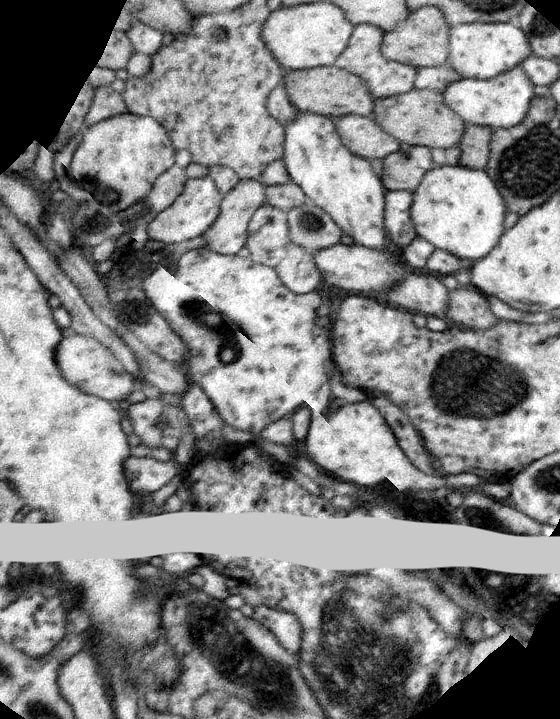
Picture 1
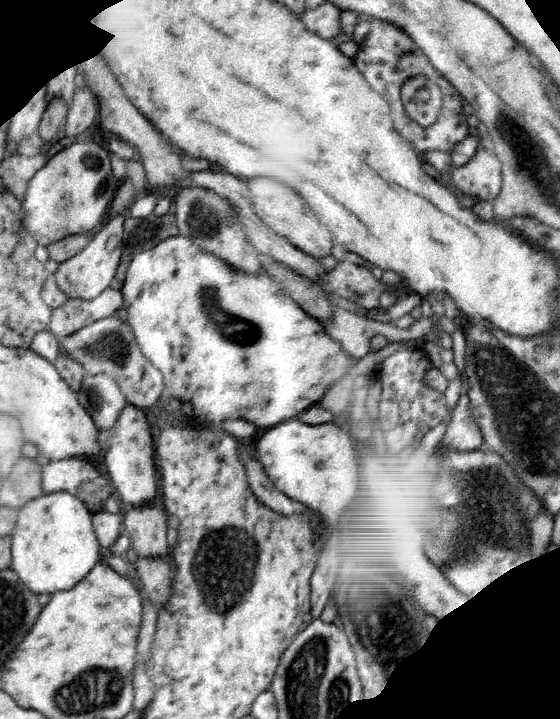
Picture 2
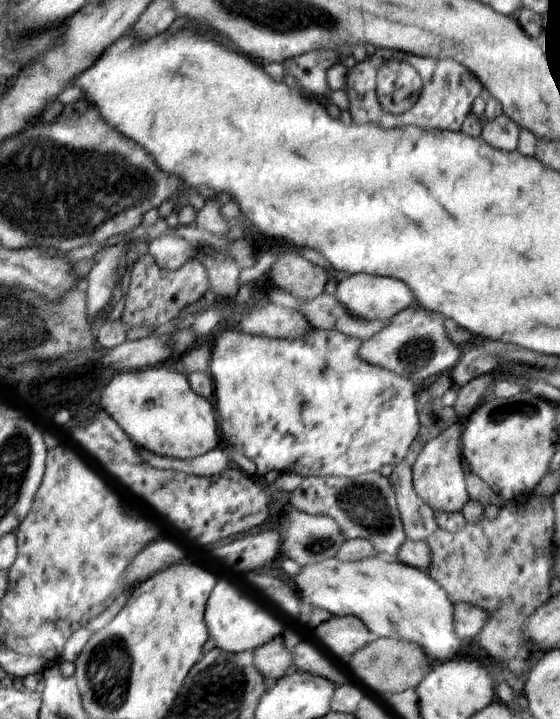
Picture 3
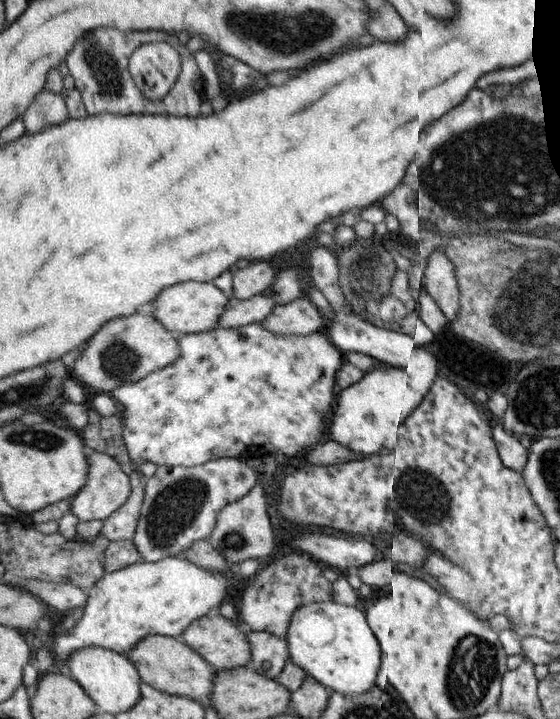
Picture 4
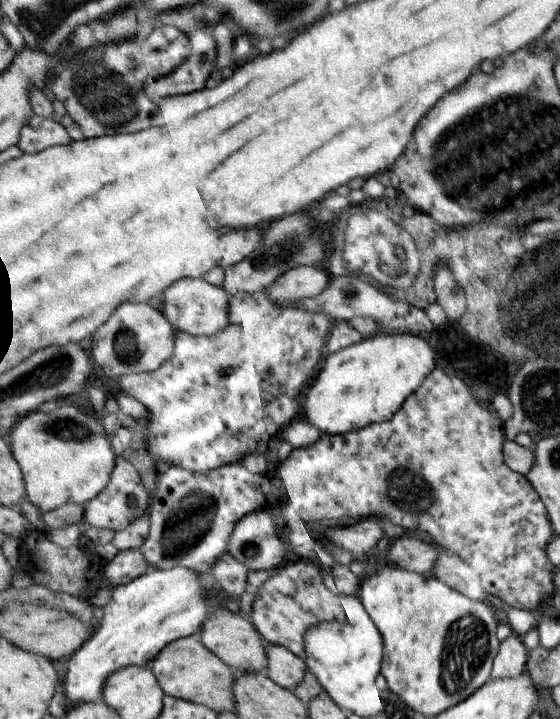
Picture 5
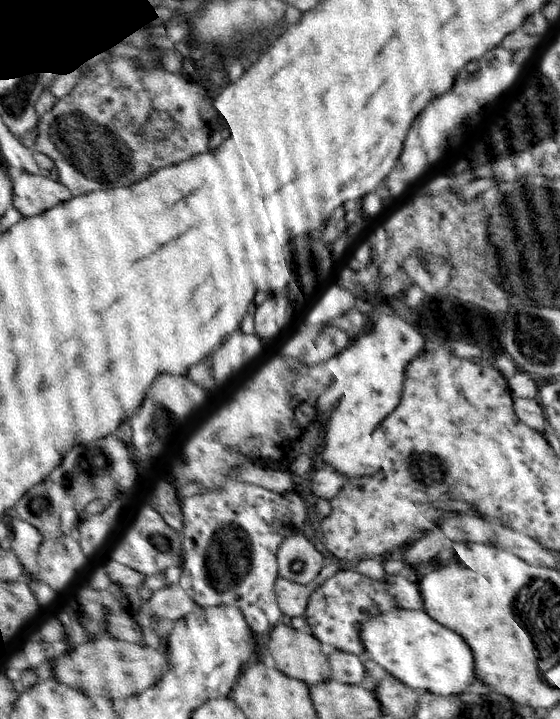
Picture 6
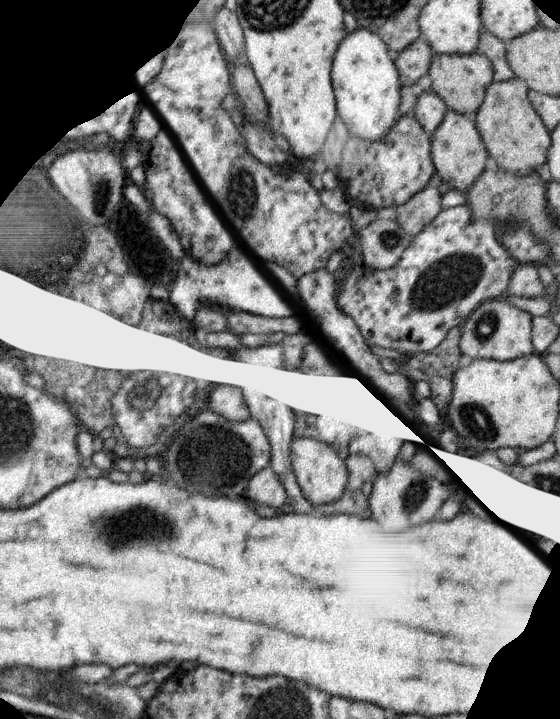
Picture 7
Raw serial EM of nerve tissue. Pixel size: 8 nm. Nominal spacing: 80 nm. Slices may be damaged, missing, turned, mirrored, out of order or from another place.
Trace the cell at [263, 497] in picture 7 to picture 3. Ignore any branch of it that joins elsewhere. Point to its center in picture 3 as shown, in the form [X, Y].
[291, 273]

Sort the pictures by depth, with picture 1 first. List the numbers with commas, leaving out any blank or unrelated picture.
1, 2, 3, 4, 5, 6, 7

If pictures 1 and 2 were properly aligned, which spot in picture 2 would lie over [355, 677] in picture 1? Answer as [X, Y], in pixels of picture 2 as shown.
[498, 504]

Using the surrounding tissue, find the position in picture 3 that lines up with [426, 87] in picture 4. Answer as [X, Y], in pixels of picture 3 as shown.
[125, 95]

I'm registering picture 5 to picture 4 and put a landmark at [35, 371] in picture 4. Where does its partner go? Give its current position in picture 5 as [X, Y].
[56, 351]

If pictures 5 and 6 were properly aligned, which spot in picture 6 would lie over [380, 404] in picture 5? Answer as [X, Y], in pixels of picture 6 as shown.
[387, 400]

